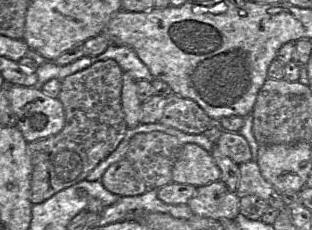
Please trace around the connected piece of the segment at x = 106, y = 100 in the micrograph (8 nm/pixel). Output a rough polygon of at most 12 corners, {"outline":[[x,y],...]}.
{"outline":[[123,70],[61,80],[65,125],[27,144],[30,200],[86,179],[122,141]]}

